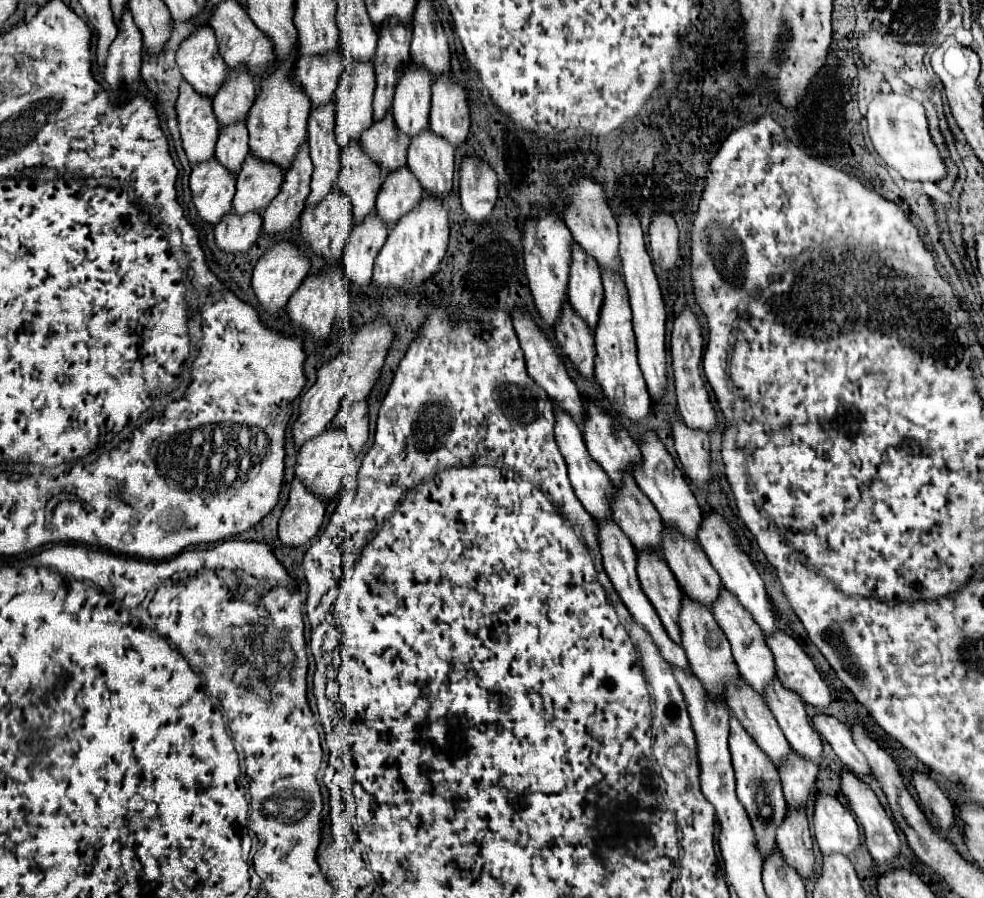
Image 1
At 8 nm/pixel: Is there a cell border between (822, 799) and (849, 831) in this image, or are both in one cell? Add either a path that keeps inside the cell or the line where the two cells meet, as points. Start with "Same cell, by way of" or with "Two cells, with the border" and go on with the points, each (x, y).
Same cell, by way of (835, 814)

